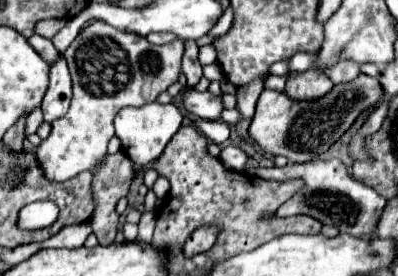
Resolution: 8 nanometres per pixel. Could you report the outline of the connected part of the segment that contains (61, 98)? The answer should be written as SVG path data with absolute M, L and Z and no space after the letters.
M61 58L51 66L51 82L41 104L45 122L53 122L67 114L69 100L71 100L71 76L65 60Z

